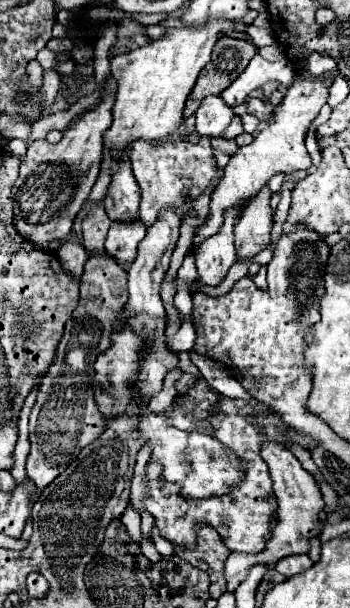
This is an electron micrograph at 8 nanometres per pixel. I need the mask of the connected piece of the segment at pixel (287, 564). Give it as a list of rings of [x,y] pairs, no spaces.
[[[286,556],[276,564],[276,570],[286,578],[292,578],[296,574],[302,574],[310,566],[312,566],[312,560],[308,556]]]

